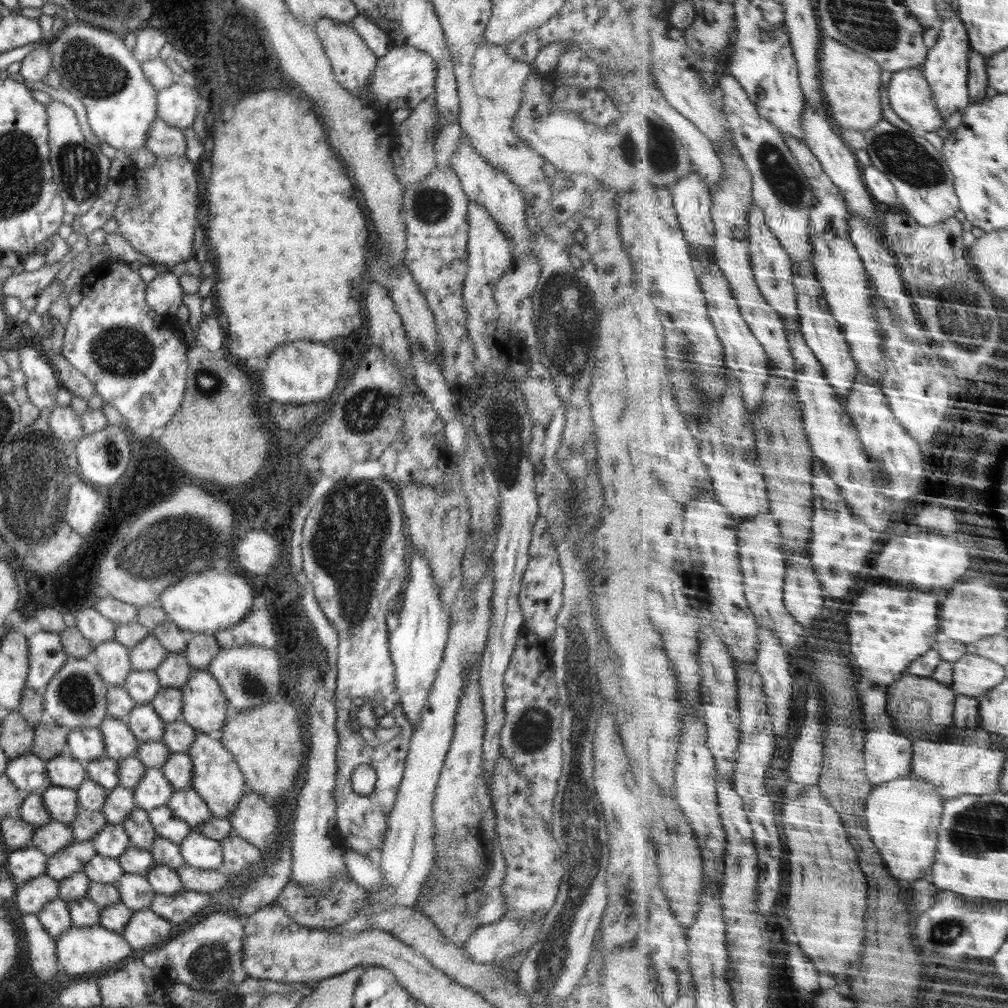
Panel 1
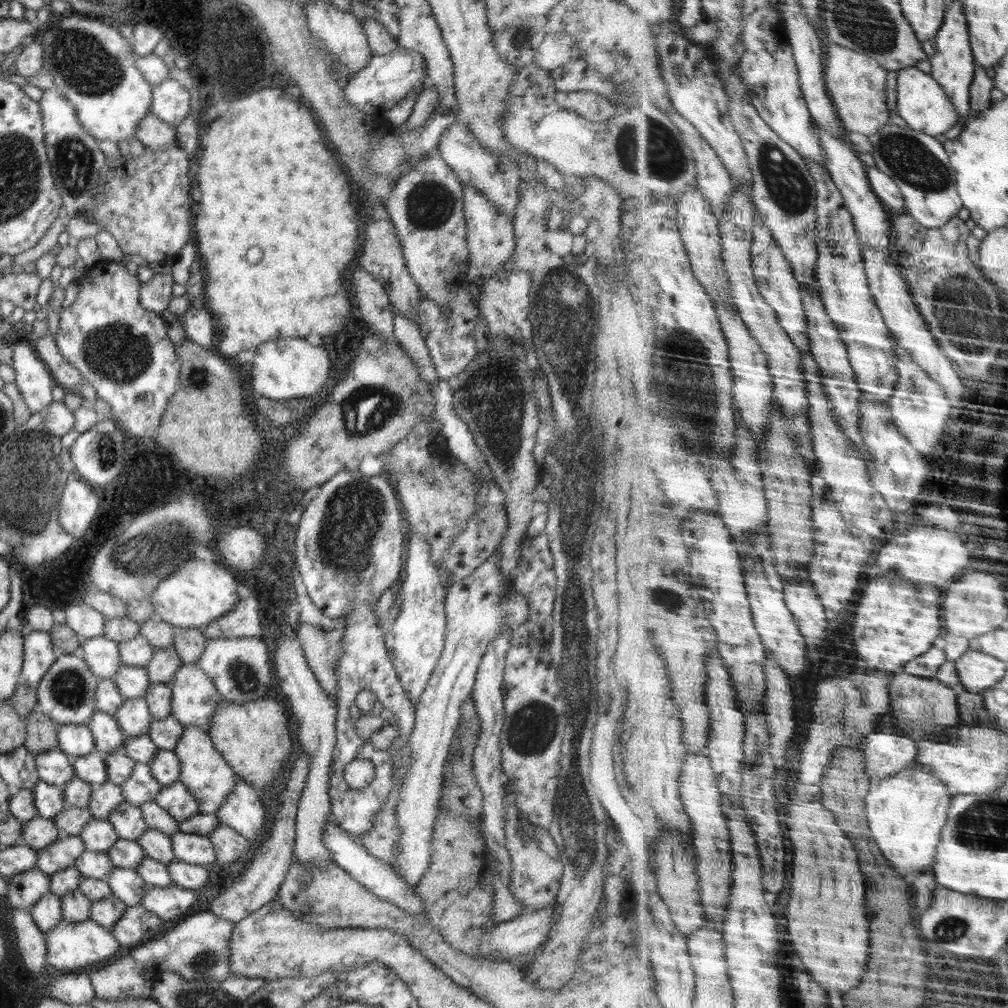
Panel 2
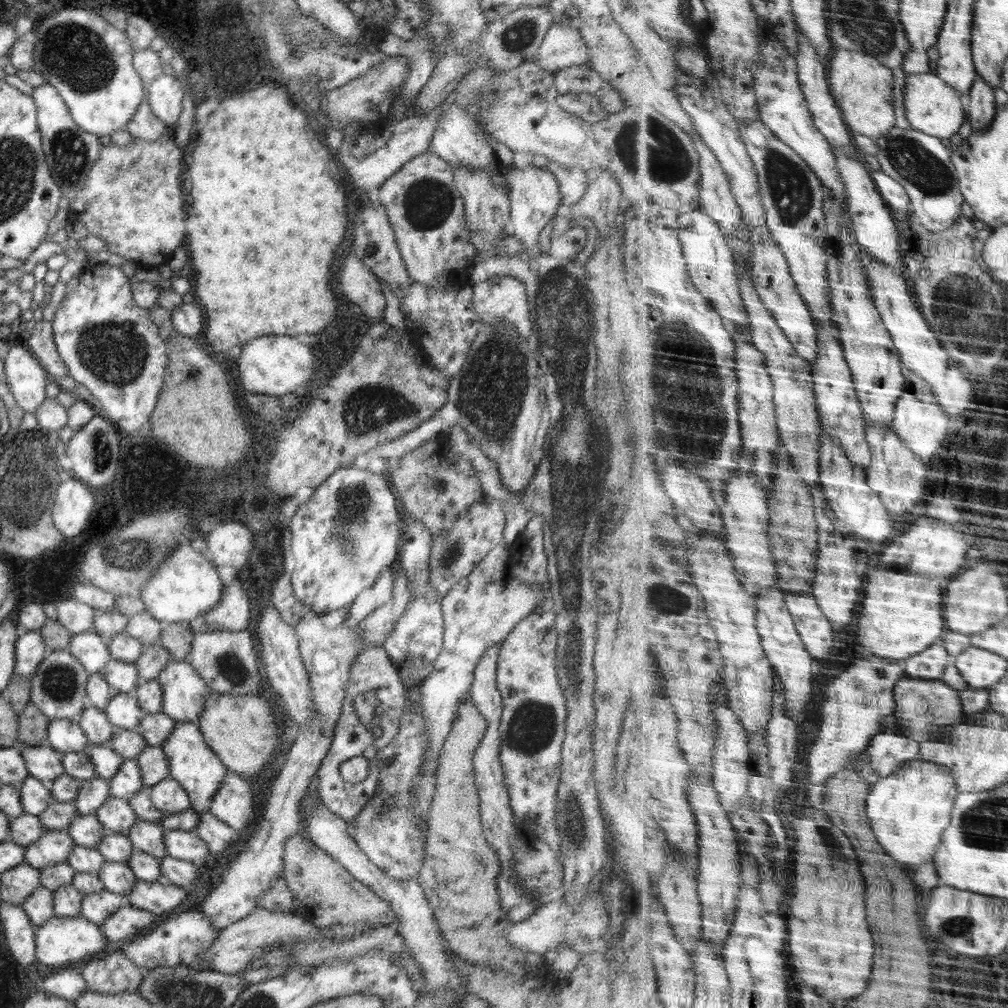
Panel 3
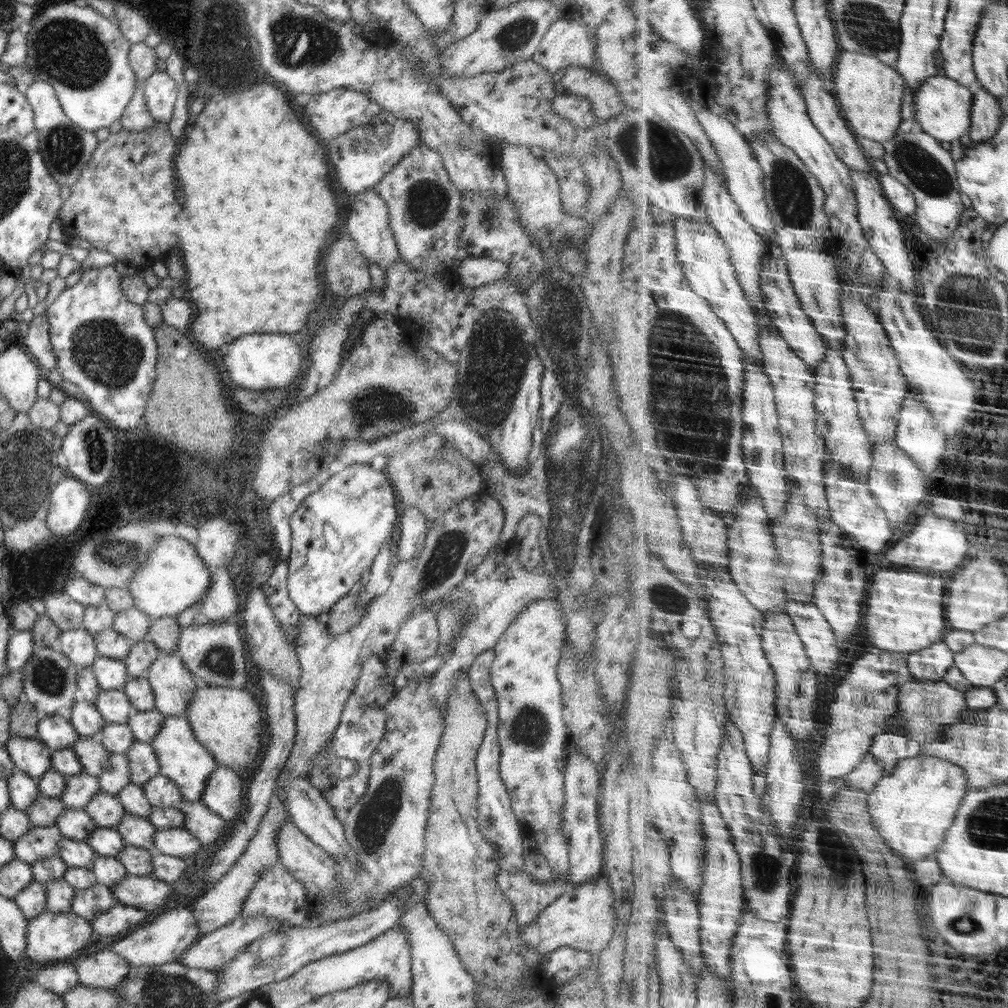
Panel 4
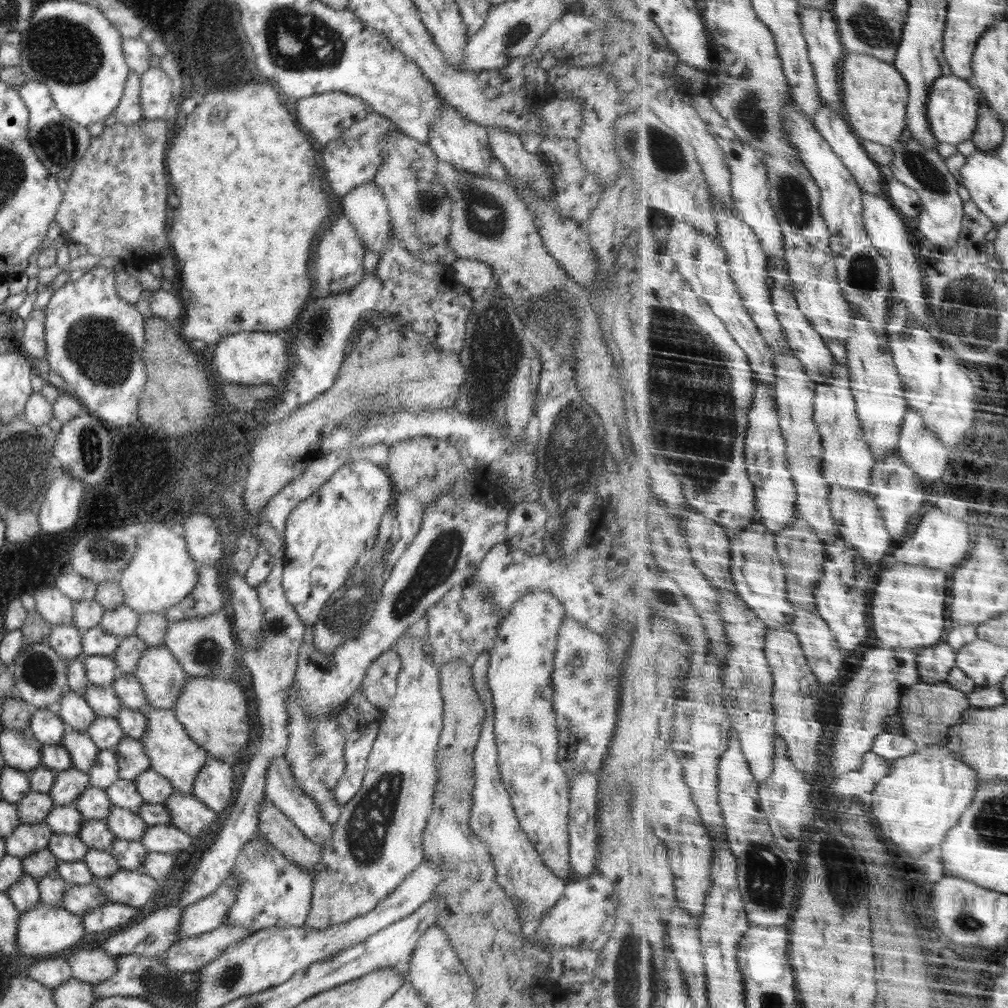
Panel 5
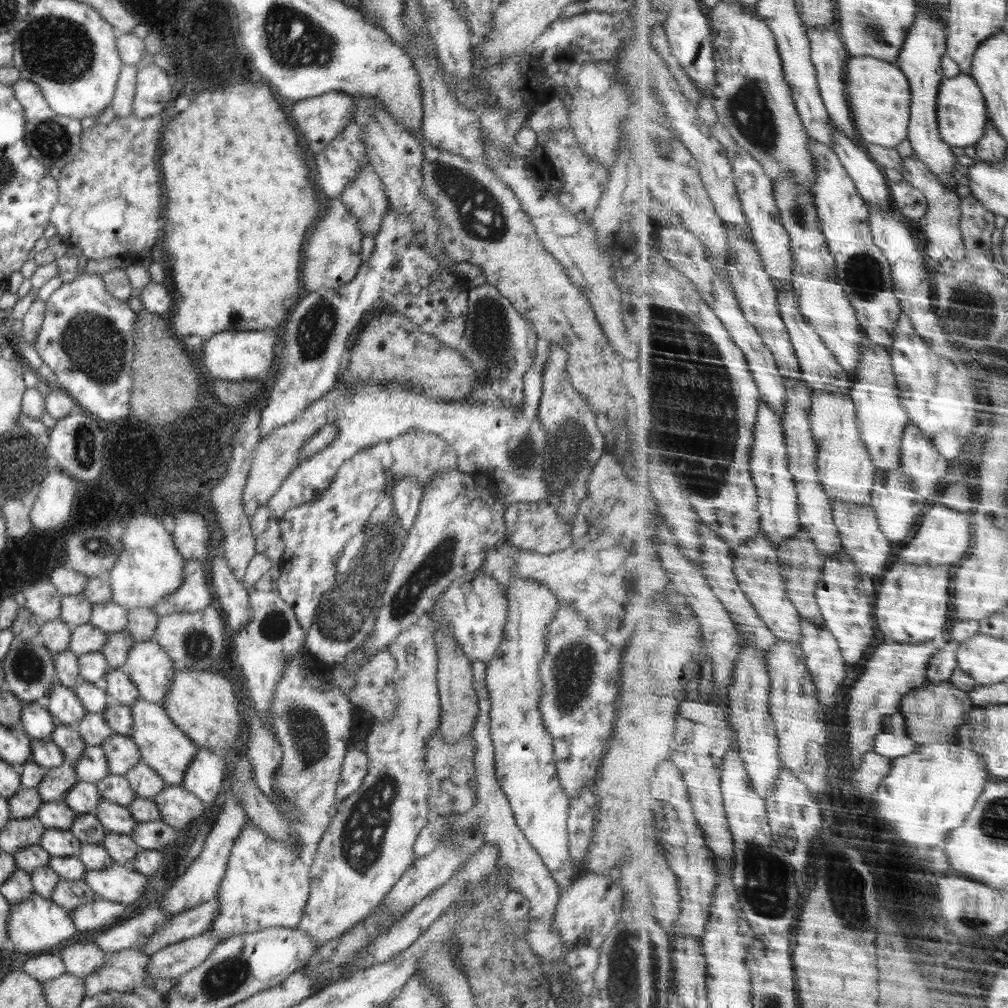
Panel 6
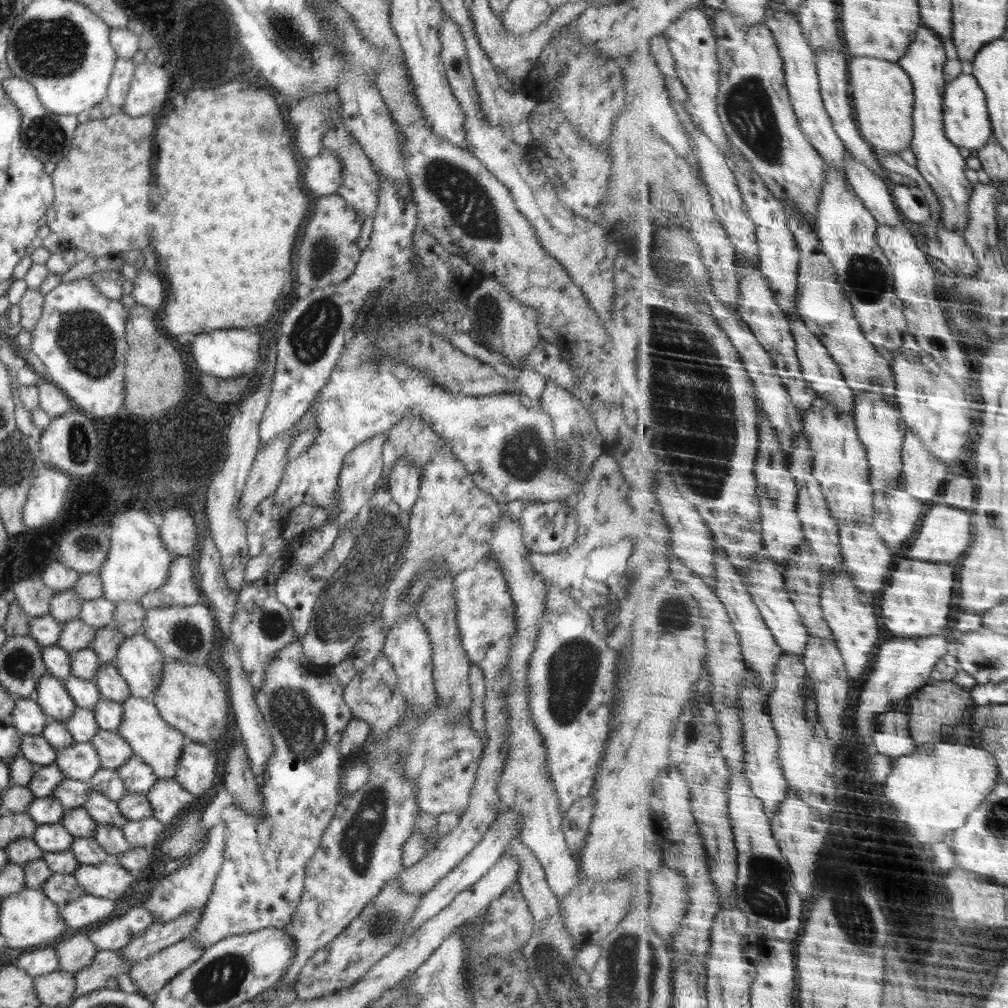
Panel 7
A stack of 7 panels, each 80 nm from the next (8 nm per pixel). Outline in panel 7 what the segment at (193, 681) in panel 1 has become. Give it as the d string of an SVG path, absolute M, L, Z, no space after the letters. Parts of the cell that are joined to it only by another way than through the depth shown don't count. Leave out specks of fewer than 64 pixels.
M143 634L126 637L120 644L113 665L130 687L130 693L152 700L162 680L162 652Z

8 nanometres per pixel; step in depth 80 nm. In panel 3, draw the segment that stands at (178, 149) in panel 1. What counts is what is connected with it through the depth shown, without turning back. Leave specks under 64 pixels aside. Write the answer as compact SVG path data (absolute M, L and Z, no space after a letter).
M148 98L136 108L132 118L128 120L126 130L132 137L140 138L144 142L156 142L160 140L170 126L162 122L150 109Z

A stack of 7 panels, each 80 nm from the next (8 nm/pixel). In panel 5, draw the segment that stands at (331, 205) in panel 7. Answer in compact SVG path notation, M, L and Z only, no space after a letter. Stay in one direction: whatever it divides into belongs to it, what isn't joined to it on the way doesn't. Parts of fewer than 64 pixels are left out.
M340 214L338 220L334 220L326 230L320 242L314 248L314 262L312 262L312 274L314 274L314 286L312 286L312 298L316 296L333 296L341 292L348 292L352 287L361 283L366 274L363 267L365 246L359 239L352 223L347 220L345 214Z

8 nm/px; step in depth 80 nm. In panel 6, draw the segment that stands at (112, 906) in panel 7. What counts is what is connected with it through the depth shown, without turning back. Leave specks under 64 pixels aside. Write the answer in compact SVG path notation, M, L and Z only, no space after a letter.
M98 898L77 906L70 913L77 930L98 930L123 921L126 907L124 903Z

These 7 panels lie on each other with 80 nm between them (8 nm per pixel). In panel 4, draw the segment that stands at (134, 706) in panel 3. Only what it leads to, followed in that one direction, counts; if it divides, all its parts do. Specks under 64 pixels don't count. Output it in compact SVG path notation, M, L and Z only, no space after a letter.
M118 689L100 691L94 705L98 709L98 712L106 718L106 722L108 723L126 723L127 716L137 712L130 704L124 690Z

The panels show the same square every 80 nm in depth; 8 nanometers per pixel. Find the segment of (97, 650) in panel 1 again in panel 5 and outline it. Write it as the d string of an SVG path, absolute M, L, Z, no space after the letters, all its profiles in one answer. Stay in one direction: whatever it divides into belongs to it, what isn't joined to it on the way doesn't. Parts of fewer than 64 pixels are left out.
M53 625L47 636L47 644L66 660L86 658L81 643L82 631L72 625Z

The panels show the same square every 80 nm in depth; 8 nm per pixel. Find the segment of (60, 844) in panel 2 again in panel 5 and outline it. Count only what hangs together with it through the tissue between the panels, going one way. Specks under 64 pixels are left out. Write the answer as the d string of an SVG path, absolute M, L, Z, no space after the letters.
M45 822L20 823L4 837L5 851L19 859L24 858L32 851L47 849L48 840L53 834L53 830Z

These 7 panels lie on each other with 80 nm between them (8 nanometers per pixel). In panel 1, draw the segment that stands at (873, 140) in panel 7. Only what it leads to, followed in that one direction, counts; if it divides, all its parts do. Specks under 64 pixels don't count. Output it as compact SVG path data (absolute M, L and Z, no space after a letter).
M825 37L820 52L823 93L828 102L829 115L839 129L867 131L884 120L882 108L881 65L869 55L857 52L839 40Z

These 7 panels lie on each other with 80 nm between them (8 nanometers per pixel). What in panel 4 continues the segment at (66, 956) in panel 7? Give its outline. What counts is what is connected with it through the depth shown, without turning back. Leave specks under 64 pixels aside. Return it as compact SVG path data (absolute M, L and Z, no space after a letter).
M105 948L89 956L82 956L74 962L79 982L86 986L93 986L113 990L123 983L123 978L132 972L133 966L110 948Z

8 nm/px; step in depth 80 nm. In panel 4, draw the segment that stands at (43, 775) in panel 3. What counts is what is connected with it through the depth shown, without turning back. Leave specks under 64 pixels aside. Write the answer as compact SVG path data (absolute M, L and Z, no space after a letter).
M11 735L5 744L16 770L25 772L35 779L40 778L51 766L51 749L38 738Z

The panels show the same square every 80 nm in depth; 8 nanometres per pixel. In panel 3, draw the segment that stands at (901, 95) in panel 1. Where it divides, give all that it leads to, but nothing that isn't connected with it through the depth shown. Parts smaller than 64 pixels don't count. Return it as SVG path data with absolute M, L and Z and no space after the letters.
M937 74L906 75L905 108L906 117L912 129L918 129L932 136L952 138L962 130L962 123L966 122L966 109L962 107L962 92L952 88L943 77Z

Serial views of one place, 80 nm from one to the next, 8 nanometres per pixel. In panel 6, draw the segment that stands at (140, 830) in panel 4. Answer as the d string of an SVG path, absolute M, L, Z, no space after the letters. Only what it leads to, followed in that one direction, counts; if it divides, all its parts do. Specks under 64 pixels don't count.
M100 799L95 816L108 832L127 834L131 836L138 821L125 806L120 806L111 800Z

